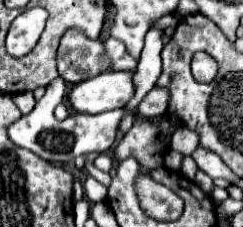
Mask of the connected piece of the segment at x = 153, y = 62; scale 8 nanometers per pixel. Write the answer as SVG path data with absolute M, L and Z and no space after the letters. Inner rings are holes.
M151 28L145 36L144 47L133 75L135 96L127 104L127 108L137 106L147 96L147 92L155 86L161 74L161 36L163 36L161 28Z

